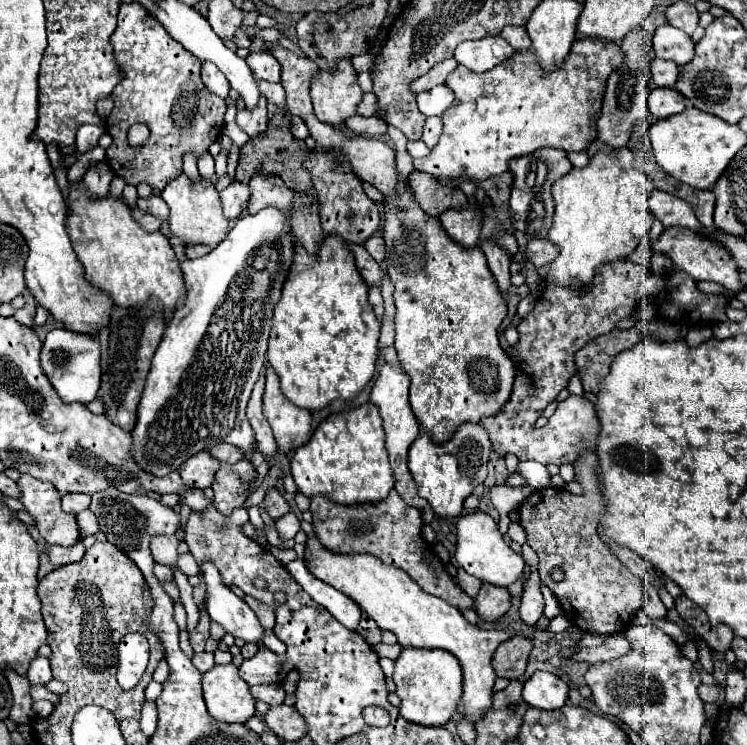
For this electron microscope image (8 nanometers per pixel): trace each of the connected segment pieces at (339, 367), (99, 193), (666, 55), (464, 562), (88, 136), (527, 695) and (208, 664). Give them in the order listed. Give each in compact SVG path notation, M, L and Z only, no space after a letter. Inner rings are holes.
M324 237L318 257L306 253L294 239L294 261L282 287L282 297L272 315L268 363L280 377L282 393L298 407L320 411L334 399L354 399L374 375L380 323L368 303L368 285L362 281L350 245L338 237Z
M100 161L96 167L90 167L84 175L84 185L94 197L104 197L108 193L108 185L114 177L114 171L106 165L106 161Z
M666 23L656 29L654 51L656 51L656 57L660 59L674 61L676 65L686 65L694 59L694 41L690 39L690 35Z
M476 509L468 515L462 515L456 525L456 561L466 573L478 577L484 583L498 587L508 587L524 573L524 559L514 553L498 531L498 523L484 511Z
M82 125L78 129L78 135L76 135L76 149L78 149L78 153L86 153L92 147L96 147L102 133L104 133L104 129L98 127L98 125Z
M536 671L522 691L524 701L536 709L558 709L568 701L568 685L552 673Z
M194 653L192 655L192 663L202 671L202 673L206 673L206 671L210 671L212 667L214 667L214 653Z

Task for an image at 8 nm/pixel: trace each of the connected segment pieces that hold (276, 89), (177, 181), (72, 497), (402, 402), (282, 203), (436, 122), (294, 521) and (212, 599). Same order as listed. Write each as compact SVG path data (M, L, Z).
M254 77L254 79L258 81L258 87L262 89L262 95L264 95L268 101L276 103L278 107L284 107L284 87L282 87L280 83L270 85L268 81L262 81L262 79L258 79L258 77Z
M180 173L178 177L174 177L174 181L170 181L166 185L166 189L162 189L160 195L168 203L168 207L170 207L170 231L184 245L200 243L200 245L216 247L228 235L230 221L222 213L220 193L216 191L212 181L202 179L202 177L192 181L184 173Z
M70 493L70 495L64 495L64 497L62 497L62 509L64 509L66 513L78 515L80 511L88 509L88 505L90 505L90 495Z
M388 363L382 367L380 371L380 377L370 393L370 401L380 409L380 415L384 419L384 431L386 431L386 449L388 449L388 455L390 455L390 465L392 465L392 471L394 471L394 481L396 481L396 491L400 493L400 497L406 501L406 505L412 505L416 507L420 513L422 513L422 521L424 523L430 523L434 519L434 511L432 507L426 503L426 499L422 499L418 495L418 489L416 489L416 483L408 471L408 449L412 445L412 441L420 435L420 423L416 419L416 415L412 413L412 407L410 407L410 401L408 401L408 385L410 385L410 379L404 371L400 369L394 369L390 367Z
M256 173L250 179L250 189L252 197L248 203L248 213L258 213L260 209L270 205L286 211L294 197L294 193L286 187L286 183L280 177L270 177L266 173Z
M428 117L426 125L424 125L424 135L422 135L422 141L428 145L428 149L432 149L438 143L440 133L442 133L442 119L440 117Z
M288 513L288 515L284 515L284 517L280 517L280 519L276 521L276 527L278 527L280 539L290 541L290 539L294 539L296 533L300 531L300 521L298 521L298 517L296 517L294 513Z
M202 561L200 565L204 583L206 583L206 611L212 621L220 623L226 633L234 637L242 637L244 641L262 641L262 625L254 611L236 597L230 587L224 585L220 571L210 561Z

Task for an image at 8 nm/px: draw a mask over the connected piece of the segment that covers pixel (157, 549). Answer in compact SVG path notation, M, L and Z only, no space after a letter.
M154 537L154 541L150 541L150 551L154 555L154 561L162 563L162 565L176 565L178 561L178 539L174 537Z

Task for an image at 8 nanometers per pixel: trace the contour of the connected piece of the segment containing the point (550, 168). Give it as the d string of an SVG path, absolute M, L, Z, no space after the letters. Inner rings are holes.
M538 149L526 157L510 161L510 173L514 177L510 195L510 221L516 231L522 231L528 239L542 239L548 235L554 217L554 199L550 187L572 169L562 149Z

